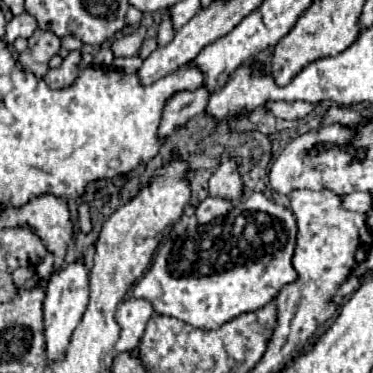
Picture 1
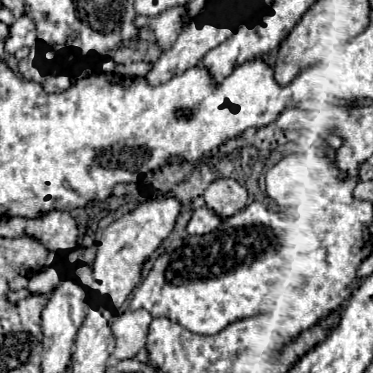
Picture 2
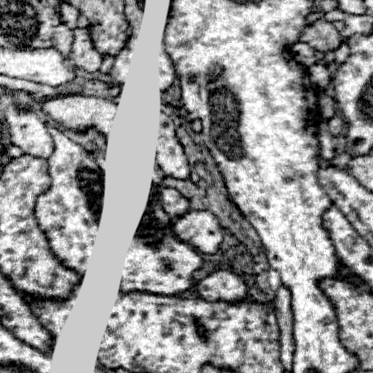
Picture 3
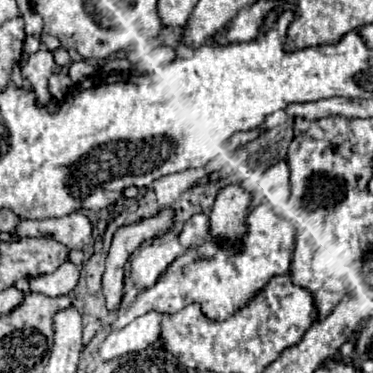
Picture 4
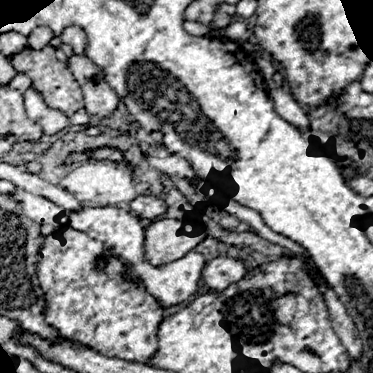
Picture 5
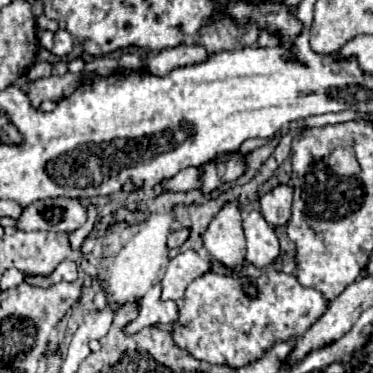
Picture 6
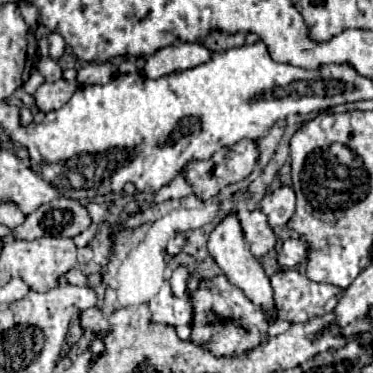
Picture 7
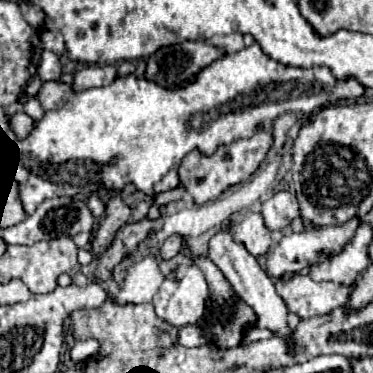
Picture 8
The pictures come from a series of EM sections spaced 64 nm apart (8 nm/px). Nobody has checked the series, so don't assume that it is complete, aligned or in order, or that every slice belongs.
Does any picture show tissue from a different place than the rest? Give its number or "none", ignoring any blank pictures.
none

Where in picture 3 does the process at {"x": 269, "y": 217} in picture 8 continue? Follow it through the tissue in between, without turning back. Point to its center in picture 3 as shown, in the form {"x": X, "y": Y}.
{"x": 222, "y": 285}

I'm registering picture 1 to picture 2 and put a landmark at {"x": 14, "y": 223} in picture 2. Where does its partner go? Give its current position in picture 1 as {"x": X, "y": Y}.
{"x": 16, "y": 216}

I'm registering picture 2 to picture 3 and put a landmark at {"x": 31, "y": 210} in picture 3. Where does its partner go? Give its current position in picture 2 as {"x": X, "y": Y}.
{"x": 206, "y": 334}

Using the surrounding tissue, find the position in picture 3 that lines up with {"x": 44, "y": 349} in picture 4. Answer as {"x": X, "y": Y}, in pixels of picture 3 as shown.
{"x": 17, "y": 45}

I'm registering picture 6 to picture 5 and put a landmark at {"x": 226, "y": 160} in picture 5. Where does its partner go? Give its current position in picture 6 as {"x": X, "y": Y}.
{"x": 183, "y": 139}

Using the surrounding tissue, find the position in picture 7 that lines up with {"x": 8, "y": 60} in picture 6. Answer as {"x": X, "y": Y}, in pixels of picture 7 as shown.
{"x": 2, "y": 69}

